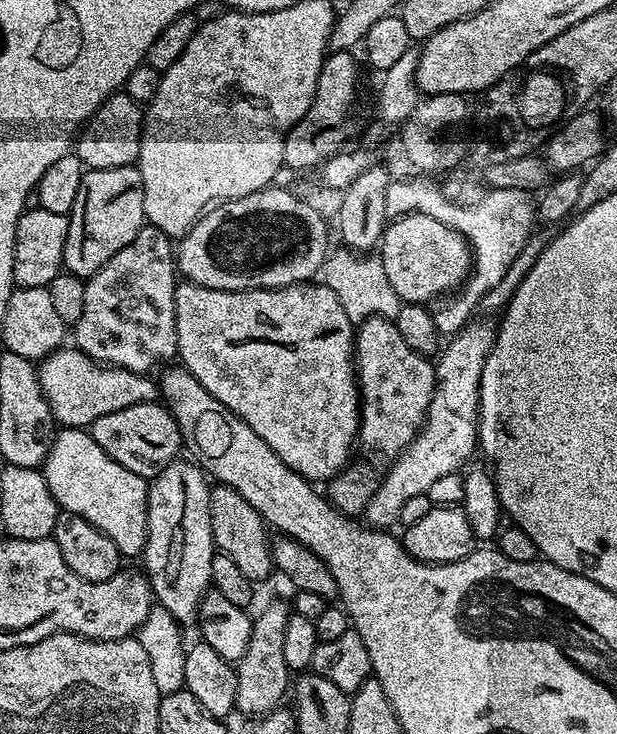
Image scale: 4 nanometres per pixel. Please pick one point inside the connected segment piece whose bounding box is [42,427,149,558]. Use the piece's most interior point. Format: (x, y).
(84, 480)

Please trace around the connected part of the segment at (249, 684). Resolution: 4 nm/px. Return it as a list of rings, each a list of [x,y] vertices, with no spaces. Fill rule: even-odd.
[[[276,600],[268,604],[252,622],[250,646],[246,654],[235,665],[236,670],[236,706],[235,711],[245,712],[248,718],[263,718],[281,707],[280,699],[290,692],[290,670],[282,654],[282,637],[286,634],[286,622],[290,615],[287,603]]]

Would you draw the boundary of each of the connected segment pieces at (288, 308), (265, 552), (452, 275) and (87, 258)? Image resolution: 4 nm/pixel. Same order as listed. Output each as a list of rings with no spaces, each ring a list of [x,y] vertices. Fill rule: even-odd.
[[[180,282],[176,286],[174,302],[179,363],[187,368],[190,375],[198,378],[198,382],[206,391],[218,398],[218,402],[222,402],[222,406],[226,406],[235,416],[242,418],[242,422],[246,422],[246,426],[250,426],[250,430],[254,430],[254,434],[258,434],[258,438],[262,438],[262,442],[266,442],[266,446],[270,446],[270,450],[274,450],[274,454],[278,454],[278,458],[282,458],[282,462],[286,462],[290,470],[294,470],[305,480],[327,482],[349,467],[352,444],[354,448],[360,431],[360,385],[354,363],[354,325],[346,316],[346,311],[343,310],[342,303],[338,302],[334,291],[321,282],[291,284],[285,288],[248,288],[245,292],[214,290]]]
[[[216,484],[211,493],[210,526],[213,545],[234,561],[234,566],[238,566],[238,570],[242,570],[242,574],[248,580],[259,582],[268,575],[273,575],[272,550],[267,536],[269,533],[258,510],[254,510],[254,506],[250,506],[250,502],[246,502],[246,498],[238,494],[238,490],[228,488],[224,484]]]
[[[421,212],[397,216],[385,227],[378,245],[378,263],[385,267],[398,298],[404,304],[427,305],[460,287],[472,268],[467,240],[450,226]]]
[[[127,164],[117,168],[93,168],[85,171],[82,186],[78,186],[78,198],[74,198],[74,206],[67,217],[68,233],[64,247],[64,268],[73,276],[87,278],[95,274],[102,266],[106,266],[106,262],[110,262],[110,258],[114,258],[114,254],[118,254],[118,250],[122,250],[122,246],[130,246],[130,242],[134,242],[138,230],[143,228],[146,223],[144,187],[139,167]]]

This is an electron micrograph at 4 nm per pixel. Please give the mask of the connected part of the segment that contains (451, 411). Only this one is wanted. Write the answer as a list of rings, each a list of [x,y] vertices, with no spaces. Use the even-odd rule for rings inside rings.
[[[484,318],[473,319],[457,336],[451,337],[448,344],[443,345],[439,353],[440,360],[435,361],[436,365],[436,389],[430,398],[428,413],[424,419],[424,424],[420,427],[420,433],[412,441],[409,448],[391,463],[388,477],[384,481],[379,481],[375,487],[373,497],[370,498],[369,506],[363,512],[363,519],[373,528],[381,530],[391,529],[400,519],[402,506],[406,506],[409,498],[418,498],[425,495],[438,482],[438,478],[443,478],[446,474],[460,472],[469,463],[468,459],[478,448],[478,437],[480,435],[480,383],[482,382],[482,368],[486,366],[486,358],[496,341],[496,328],[488,325]]]

